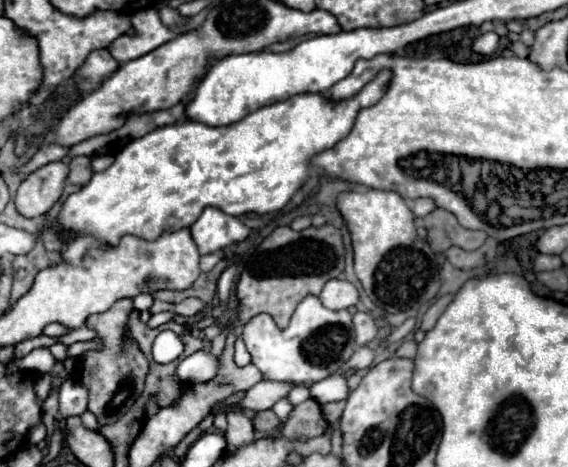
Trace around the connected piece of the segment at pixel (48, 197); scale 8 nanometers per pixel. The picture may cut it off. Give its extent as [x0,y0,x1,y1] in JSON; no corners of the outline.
[16,162,68,218]

